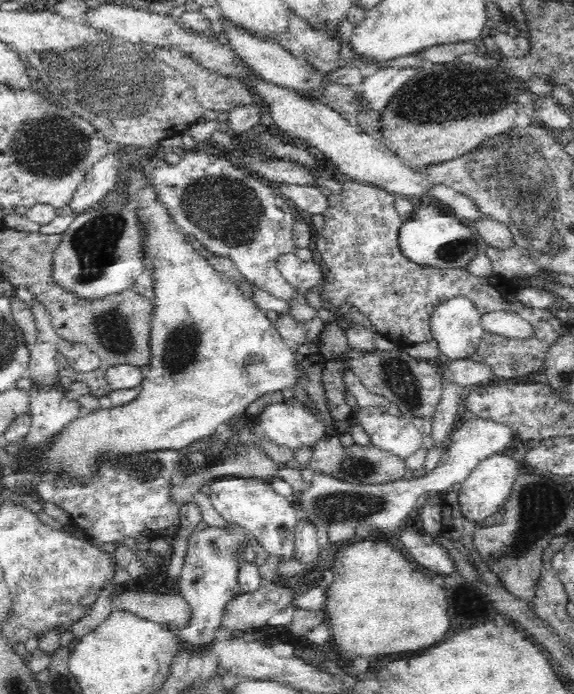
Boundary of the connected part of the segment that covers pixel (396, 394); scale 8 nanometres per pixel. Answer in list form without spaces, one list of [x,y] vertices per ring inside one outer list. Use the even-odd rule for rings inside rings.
[[[354,345],[334,356],[332,360],[325,360],[322,382],[328,408],[334,420],[343,420],[350,414],[351,408],[344,400],[347,391],[342,377],[346,372],[358,376],[361,383],[372,393],[385,396],[395,402],[402,414],[418,414],[418,416],[432,416],[437,402],[443,393],[443,382],[439,375],[439,364],[434,361],[414,358],[405,351],[404,347],[392,350],[360,349]]]

